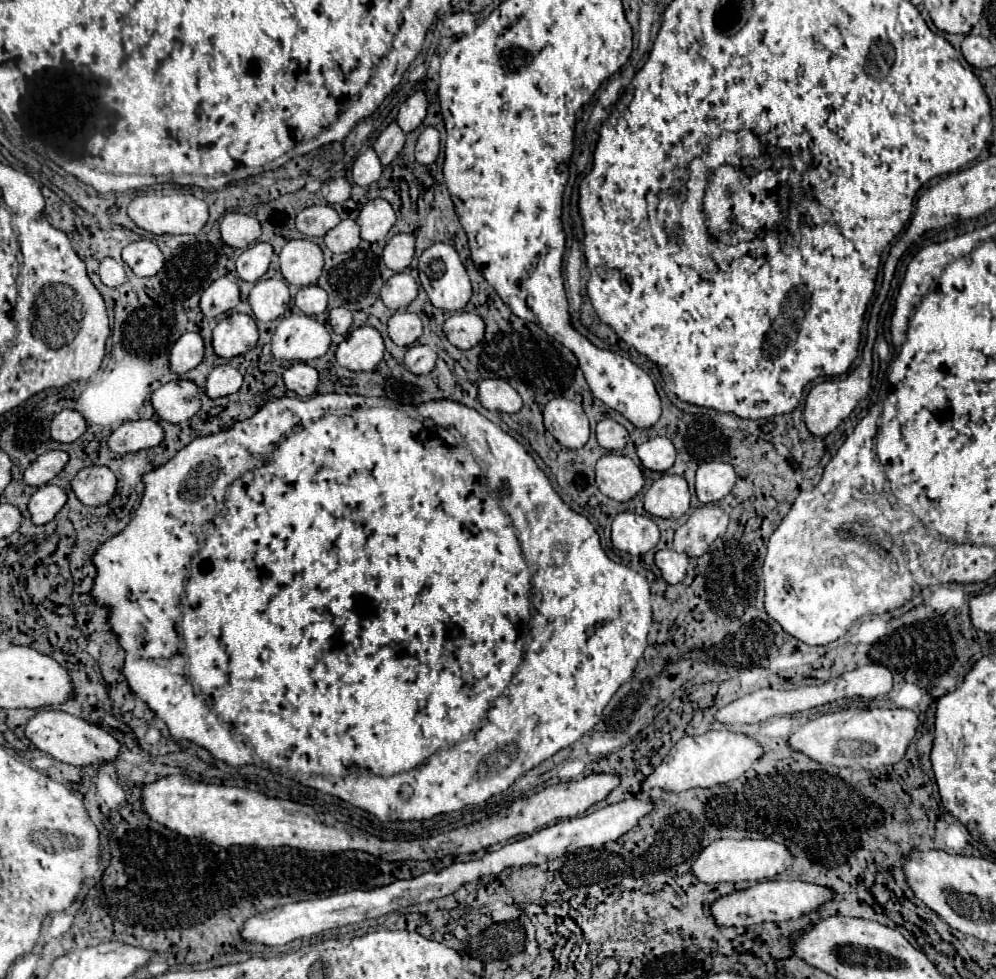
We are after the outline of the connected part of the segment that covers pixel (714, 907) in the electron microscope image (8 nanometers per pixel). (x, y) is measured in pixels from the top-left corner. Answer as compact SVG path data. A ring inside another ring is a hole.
M758 881L756 885L742 889L742 891L732 891L724 897L718 897L710 905L710 917L716 921L716 925L722 927L748 927L764 921L786 921L786 919L796 919L804 913L810 913L814 907L820 907L824 901L832 899L834 893L826 887L804 883L804 881Z

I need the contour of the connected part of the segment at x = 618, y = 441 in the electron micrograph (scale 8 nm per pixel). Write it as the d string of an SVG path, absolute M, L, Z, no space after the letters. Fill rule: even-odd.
M604 419L596 425L596 437L598 445L608 451L622 451L628 443L628 431L612 419Z

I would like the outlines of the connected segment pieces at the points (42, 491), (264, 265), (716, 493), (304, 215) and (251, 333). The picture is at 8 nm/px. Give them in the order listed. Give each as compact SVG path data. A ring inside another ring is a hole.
M42 485L38 487L38 491L32 495L28 511L32 515L32 523L34 525L44 525L48 521L54 519L54 515L64 507L64 503L68 501L68 495L62 487L58 485Z
M256 243L250 249L246 249L238 261L236 261L236 273L242 281L258 281L270 267L274 251L270 243Z
M702 463L696 471L696 495L702 503L724 499L736 481L736 473L728 463Z
M312 205L298 213L296 229L306 237L324 237L340 221L340 215L330 205Z
M232 313L224 317L216 327L214 327L214 351L220 357L236 357L244 355L258 343L258 327L256 321L248 315L242 313Z

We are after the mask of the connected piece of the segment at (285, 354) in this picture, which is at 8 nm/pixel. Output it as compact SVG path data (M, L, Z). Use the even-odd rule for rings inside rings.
M292 313L284 317L272 337L272 355L286 361L312 361L326 355L332 339L314 317Z

